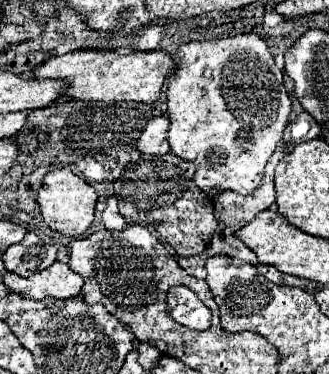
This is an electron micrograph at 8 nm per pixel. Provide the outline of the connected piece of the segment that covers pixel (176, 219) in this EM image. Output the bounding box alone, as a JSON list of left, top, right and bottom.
[114,153,218,257]

